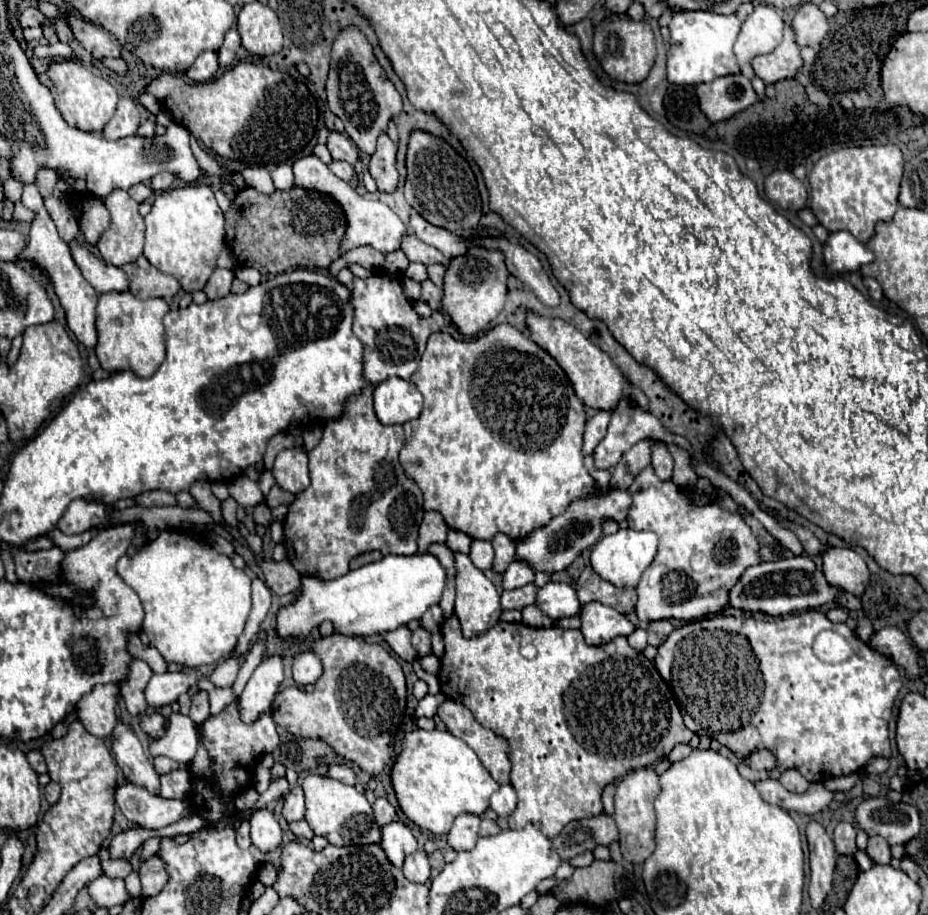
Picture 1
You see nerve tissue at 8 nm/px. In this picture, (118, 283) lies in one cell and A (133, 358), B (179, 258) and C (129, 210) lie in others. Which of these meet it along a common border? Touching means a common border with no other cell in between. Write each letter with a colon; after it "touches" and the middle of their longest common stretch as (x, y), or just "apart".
A: touches (114, 292)
B: apart
C: touches (105, 262)

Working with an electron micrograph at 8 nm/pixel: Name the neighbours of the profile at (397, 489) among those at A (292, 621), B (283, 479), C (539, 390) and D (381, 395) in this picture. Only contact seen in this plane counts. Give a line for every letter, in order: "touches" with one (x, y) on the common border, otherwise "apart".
A: touches (325, 578)
B: touches (309, 475)
C: touches (406, 473)
D: touches (376, 415)

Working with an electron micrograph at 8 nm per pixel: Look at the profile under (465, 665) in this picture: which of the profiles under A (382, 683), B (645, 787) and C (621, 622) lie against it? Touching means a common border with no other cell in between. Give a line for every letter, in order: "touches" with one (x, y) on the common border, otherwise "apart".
A: apart
B: touches (631, 770)
C: touches (600, 645)

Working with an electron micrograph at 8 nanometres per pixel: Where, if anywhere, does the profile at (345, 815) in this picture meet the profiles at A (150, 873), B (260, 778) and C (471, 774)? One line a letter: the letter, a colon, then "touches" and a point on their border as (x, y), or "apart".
A: apart
B: apart
C: apart

